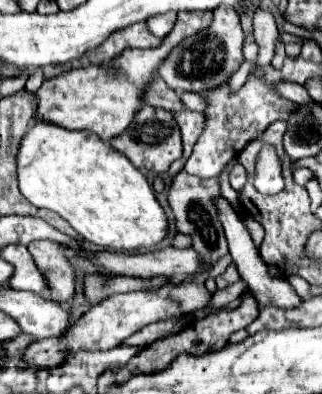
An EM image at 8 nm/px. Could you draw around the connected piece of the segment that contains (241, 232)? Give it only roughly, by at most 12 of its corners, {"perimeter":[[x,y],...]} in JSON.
{"perimeter":[[224,198],[216,200],[240,278],[260,306],[302,300],[284,276],[272,278],[250,232]]}

